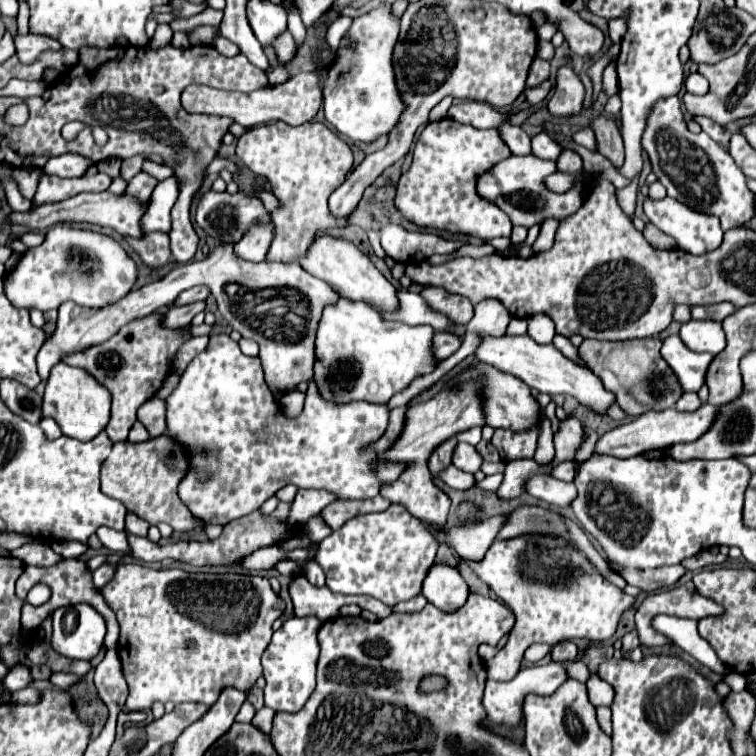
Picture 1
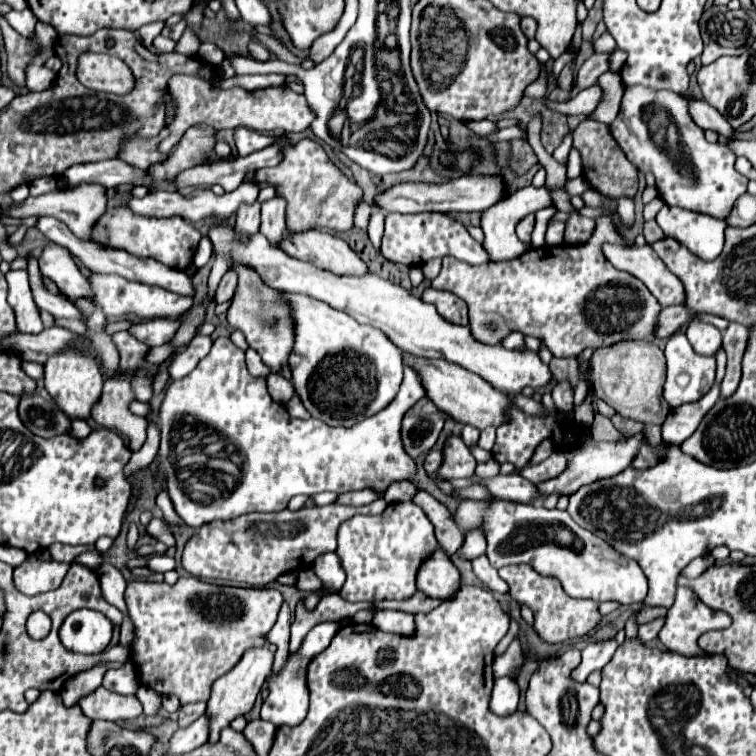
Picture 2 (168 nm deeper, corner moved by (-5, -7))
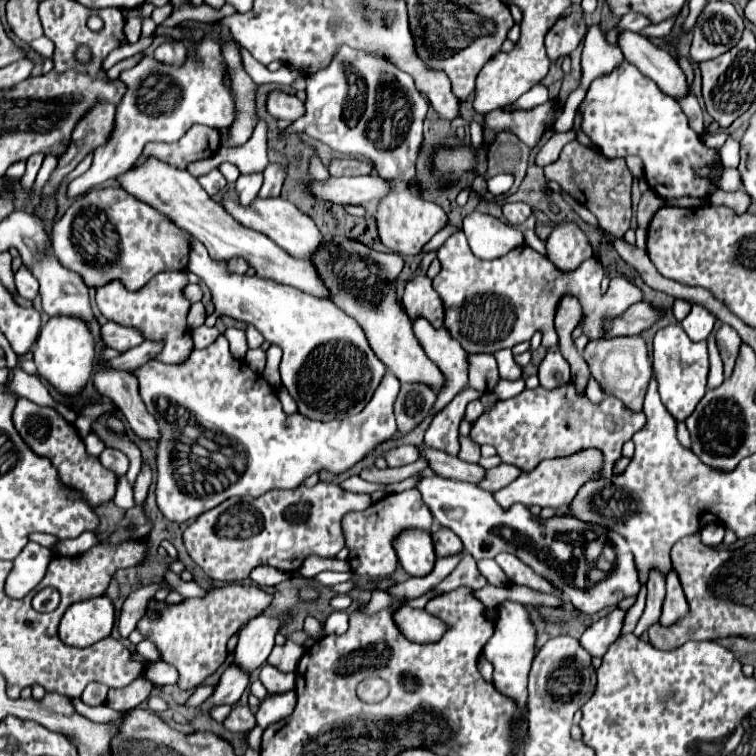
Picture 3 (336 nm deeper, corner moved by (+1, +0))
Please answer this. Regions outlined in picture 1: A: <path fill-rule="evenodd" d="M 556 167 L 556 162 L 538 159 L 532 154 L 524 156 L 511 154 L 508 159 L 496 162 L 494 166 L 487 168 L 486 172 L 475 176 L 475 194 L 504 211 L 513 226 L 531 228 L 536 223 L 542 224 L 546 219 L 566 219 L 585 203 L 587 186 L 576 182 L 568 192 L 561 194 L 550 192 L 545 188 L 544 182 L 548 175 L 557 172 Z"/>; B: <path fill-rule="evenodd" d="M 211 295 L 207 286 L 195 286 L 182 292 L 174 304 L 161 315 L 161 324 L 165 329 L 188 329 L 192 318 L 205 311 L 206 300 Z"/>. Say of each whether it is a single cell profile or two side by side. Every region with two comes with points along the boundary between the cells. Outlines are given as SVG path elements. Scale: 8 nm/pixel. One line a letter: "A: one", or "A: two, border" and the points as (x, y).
A: one
B: two, border (205, 302), (198, 300), (187, 304), (172, 304)

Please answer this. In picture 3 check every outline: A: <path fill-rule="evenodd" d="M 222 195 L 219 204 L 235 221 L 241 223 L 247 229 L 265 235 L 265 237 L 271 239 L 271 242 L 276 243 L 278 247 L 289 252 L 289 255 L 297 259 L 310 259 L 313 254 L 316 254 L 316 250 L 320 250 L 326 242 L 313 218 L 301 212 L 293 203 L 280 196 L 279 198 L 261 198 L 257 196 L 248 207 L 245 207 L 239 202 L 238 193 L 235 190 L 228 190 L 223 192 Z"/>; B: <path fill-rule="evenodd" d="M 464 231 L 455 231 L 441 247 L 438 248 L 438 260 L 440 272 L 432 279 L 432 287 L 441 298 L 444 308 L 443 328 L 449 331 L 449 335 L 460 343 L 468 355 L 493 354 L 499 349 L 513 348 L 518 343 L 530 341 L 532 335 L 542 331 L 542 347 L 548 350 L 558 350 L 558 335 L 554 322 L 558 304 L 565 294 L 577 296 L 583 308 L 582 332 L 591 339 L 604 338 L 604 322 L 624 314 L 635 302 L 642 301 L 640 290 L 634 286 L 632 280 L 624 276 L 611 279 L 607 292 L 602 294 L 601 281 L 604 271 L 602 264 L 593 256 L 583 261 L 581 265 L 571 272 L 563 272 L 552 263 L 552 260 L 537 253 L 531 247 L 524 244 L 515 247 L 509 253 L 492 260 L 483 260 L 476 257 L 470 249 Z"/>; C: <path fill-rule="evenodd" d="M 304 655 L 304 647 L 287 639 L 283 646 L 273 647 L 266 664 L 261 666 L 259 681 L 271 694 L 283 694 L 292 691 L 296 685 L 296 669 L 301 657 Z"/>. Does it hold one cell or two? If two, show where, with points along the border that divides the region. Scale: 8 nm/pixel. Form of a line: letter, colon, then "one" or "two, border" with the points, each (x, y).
A: one
B: one
C: two, border (266, 664), (274, 666), (281, 671), (295, 672)

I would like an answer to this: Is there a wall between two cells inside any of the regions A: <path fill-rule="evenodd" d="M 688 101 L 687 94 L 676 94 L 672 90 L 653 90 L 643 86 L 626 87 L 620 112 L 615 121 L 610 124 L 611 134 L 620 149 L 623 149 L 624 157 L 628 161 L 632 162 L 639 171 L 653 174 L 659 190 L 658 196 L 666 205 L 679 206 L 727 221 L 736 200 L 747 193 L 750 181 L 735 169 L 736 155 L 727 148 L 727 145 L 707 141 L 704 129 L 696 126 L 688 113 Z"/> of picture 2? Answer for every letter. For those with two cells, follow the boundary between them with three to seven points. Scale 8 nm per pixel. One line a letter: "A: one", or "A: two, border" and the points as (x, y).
A: one

